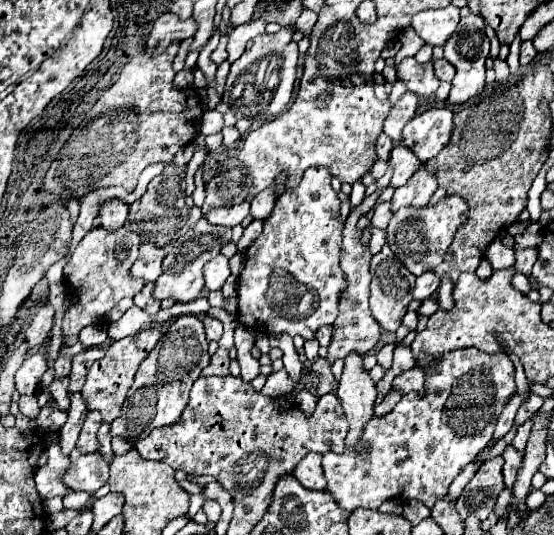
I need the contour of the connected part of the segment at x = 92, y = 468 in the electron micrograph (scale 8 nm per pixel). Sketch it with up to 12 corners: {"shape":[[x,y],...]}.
{"shape":[[71,452],[63,477],[73,490],[94,494],[109,478],[97,454]]}

